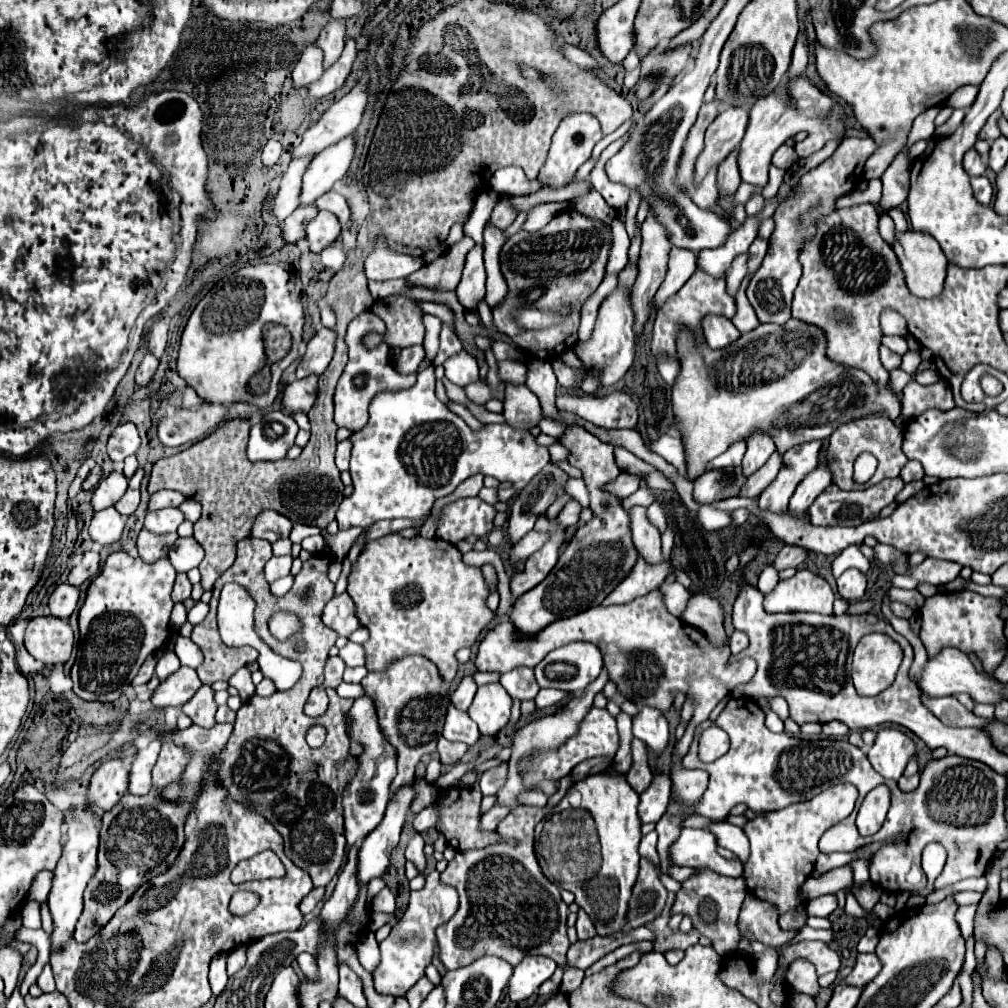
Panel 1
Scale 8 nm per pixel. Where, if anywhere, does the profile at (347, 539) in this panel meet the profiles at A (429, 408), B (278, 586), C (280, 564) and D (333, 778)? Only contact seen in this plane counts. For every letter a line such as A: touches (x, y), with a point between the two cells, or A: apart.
A: touches (351, 527)
B: apart
C: apart
D: touches (329, 555)

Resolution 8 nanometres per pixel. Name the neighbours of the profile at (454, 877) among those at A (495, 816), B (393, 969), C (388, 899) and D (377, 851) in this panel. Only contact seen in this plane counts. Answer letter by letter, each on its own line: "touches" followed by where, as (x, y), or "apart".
A: touches (501, 820)
B: touches (455, 910)
C: apart
D: apart

